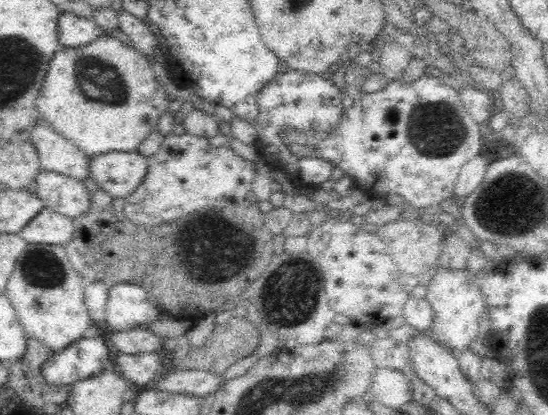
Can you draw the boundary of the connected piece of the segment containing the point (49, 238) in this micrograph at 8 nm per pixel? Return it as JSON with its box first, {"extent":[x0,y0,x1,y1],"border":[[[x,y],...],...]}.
{"extent":[19,207,74,245],"border":[[[44,207],[19,234],[28,244],[63,245],[74,234],[74,225],[70,217]]]}

